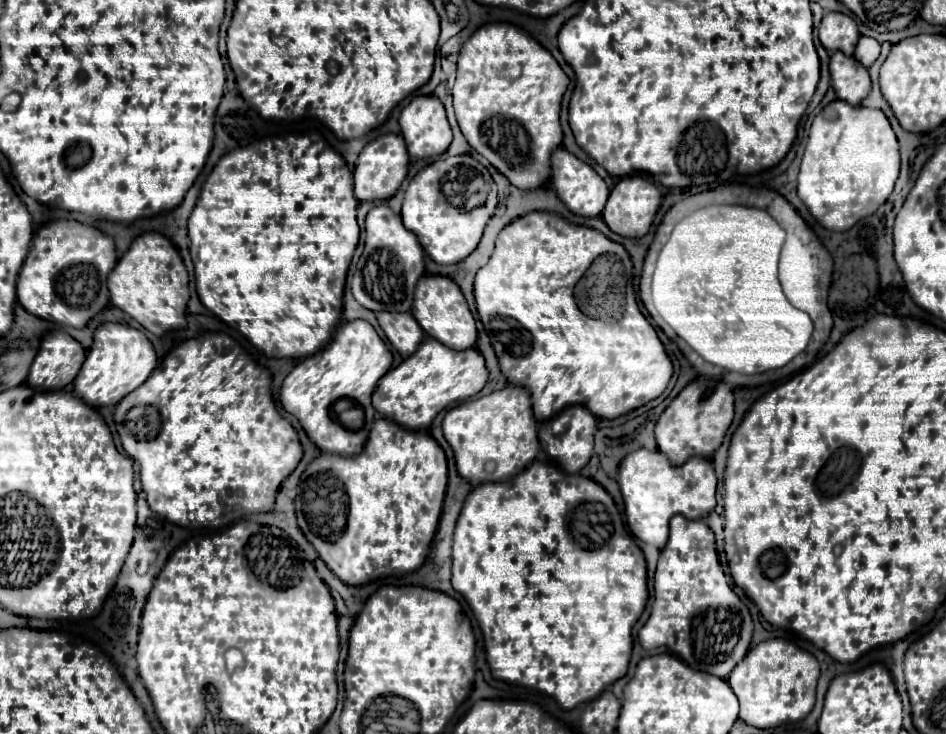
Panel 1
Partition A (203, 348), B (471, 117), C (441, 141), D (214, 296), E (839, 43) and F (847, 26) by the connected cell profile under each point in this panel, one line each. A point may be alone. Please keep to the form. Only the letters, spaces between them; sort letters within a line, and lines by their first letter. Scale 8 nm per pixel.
A
B
C
D
E F

